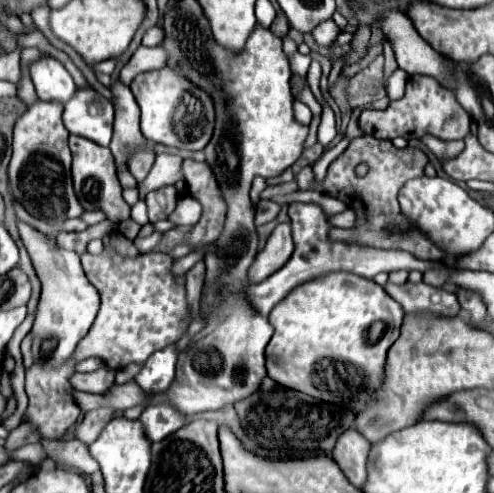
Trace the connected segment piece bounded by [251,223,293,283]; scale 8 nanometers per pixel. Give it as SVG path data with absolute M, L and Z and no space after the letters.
M281 223L275 227L271 237L267 239L267 245L259 255L255 257L255 263L251 267L251 283L261 283L267 279L267 275L273 275L287 263L287 259L293 253L293 239L291 239L291 225Z

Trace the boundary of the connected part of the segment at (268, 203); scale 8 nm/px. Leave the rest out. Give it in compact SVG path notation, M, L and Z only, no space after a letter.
M260 200L256 205L256 227L259 227L273 220L278 215L280 209L280 204L277 204L271 200Z

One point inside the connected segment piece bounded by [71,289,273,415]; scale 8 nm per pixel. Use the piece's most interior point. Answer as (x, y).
(225, 363)

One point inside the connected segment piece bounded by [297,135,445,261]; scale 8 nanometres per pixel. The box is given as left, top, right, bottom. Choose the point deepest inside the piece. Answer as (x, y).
(380, 224)

